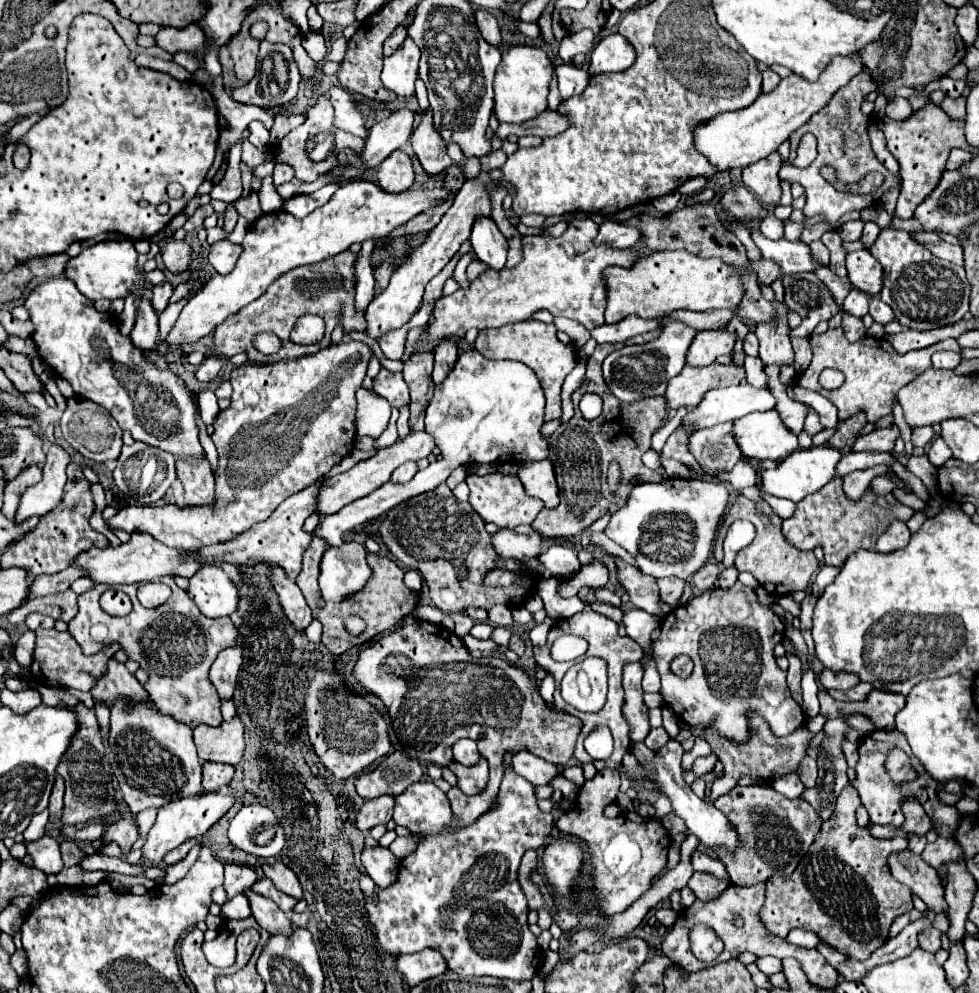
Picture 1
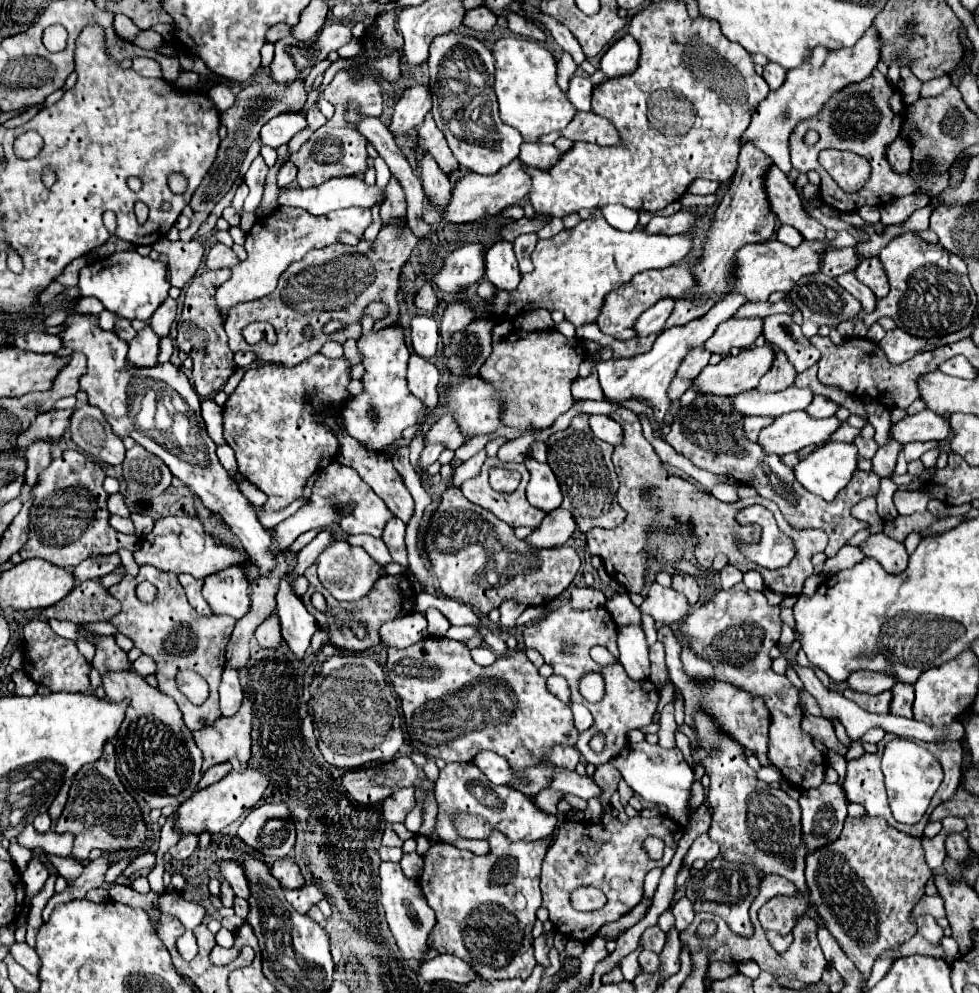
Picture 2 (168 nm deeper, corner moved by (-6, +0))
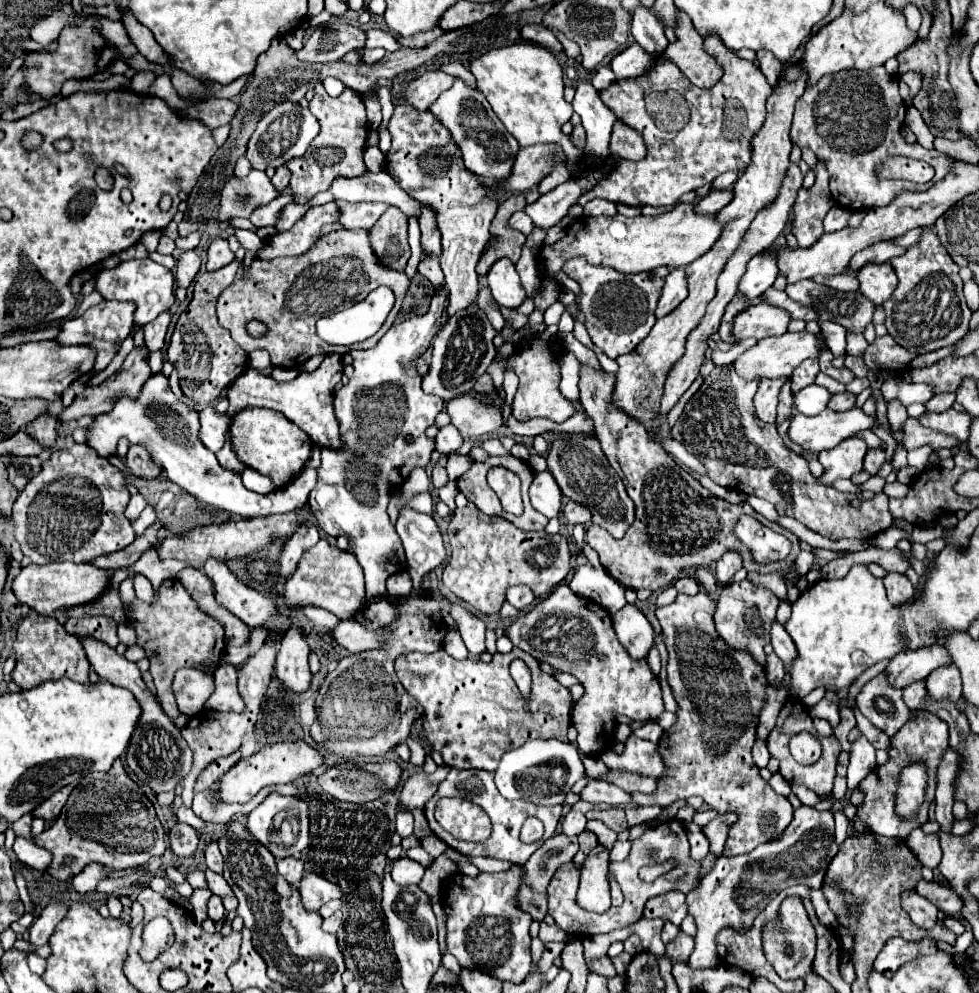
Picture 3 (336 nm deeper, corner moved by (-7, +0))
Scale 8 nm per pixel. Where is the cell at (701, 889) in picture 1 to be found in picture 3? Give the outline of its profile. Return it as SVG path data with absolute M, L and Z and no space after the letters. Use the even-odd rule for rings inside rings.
M800 806L794 810L794 820L780 836L780 840L760 844L756 850L742 856L720 856L714 868L704 874L698 886L686 894L688 914L694 916L698 932L694 936L694 950L688 958L690 968L714 968L720 964L716 956L716 936L722 928L748 928L758 912L784 888L804 884L820 888L828 862L838 852L834 838L832 810L816 810L814 806Z

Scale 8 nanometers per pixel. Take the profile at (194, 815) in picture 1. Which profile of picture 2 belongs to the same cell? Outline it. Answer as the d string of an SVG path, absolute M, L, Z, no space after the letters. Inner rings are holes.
M243 768L243 770L231 770L223 780L211 784L205 790L195 792L187 802L179 806L179 818L177 818L177 830L179 834L201 834L203 830L209 830L211 834L219 834L225 826L235 822L239 816L249 812L261 798L267 786L271 784L271 778L261 768Z

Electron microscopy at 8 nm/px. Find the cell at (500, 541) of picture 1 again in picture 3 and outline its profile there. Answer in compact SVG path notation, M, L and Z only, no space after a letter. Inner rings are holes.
M566 502L562 506L562 516L572 526L576 526L576 524L590 524L590 512L588 512L588 508L584 508L584 506L576 504L576 502Z

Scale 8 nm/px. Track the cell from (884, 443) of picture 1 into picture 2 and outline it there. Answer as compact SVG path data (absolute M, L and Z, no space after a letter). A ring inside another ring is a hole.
M929 408L903 418L901 422L893 424L893 430L891 430L891 436L901 444L907 444L913 440L943 442L945 438L949 438L949 434L951 434L949 420L943 414L937 414Z

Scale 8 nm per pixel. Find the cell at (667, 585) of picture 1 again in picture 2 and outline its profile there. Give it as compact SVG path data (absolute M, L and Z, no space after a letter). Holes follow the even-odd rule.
M675 574L673 576L673 590L685 594L691 606L697 604L699 594L701 594L701 588L699 588L697 580L693 576L689 576L689 574Z

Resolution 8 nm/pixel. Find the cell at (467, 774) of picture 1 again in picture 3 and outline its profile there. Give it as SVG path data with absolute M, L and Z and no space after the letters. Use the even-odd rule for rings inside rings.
M448 770L448 778L444 778L444 782L440 782L436 794L428 800L426 808L424 808L424 814L428 818L428 824L430 824L430 830L440 838L444 840L450 848L466 854L466 856L484 856L484 858L496 858L496 860L508 860L508 862L520 862L524 864L534 852L536 852L536 846L542 846L548 838L552 838L556 826L558 826L558 820L560 820L560 814L562 814L562 806L536 806L532 802L524 802L524 800L516 800L516 802L510 802L506 798L500 796L500 792L496 790L496 784L494 784L494 776L492 772L484 772L484 770ZM444 796L458 796L458 798L464 798L464 800L472 800L474 804L482 806L484 812L490 816L492 820L492 836L486 840L486 842L480 842L480 844L472 844L472 842L462 842L462 840L456 840L452 834L444 832L442 826L436 822L434 818L434 806L438 802L438 798L444 798ZM528 816L536 816L544 822L544 836L542 840L534 842L534 844L524 844L520 842L520 828L524 824L524 820Z

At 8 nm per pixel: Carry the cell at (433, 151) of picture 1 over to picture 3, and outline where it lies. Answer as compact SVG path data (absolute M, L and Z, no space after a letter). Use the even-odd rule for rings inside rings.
M420 206L420 230L422 230L422 248L424 254L440 256L442 244L440 244L440 228L436 224L436 212L432 212L432 206Z

